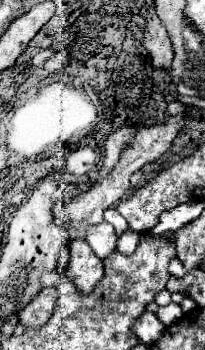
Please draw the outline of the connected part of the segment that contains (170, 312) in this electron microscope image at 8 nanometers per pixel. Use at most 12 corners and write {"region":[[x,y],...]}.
{"region":[[170,303],[158,307],[158,317],[166,327],[178,321],[182,313],[180,305]]}

